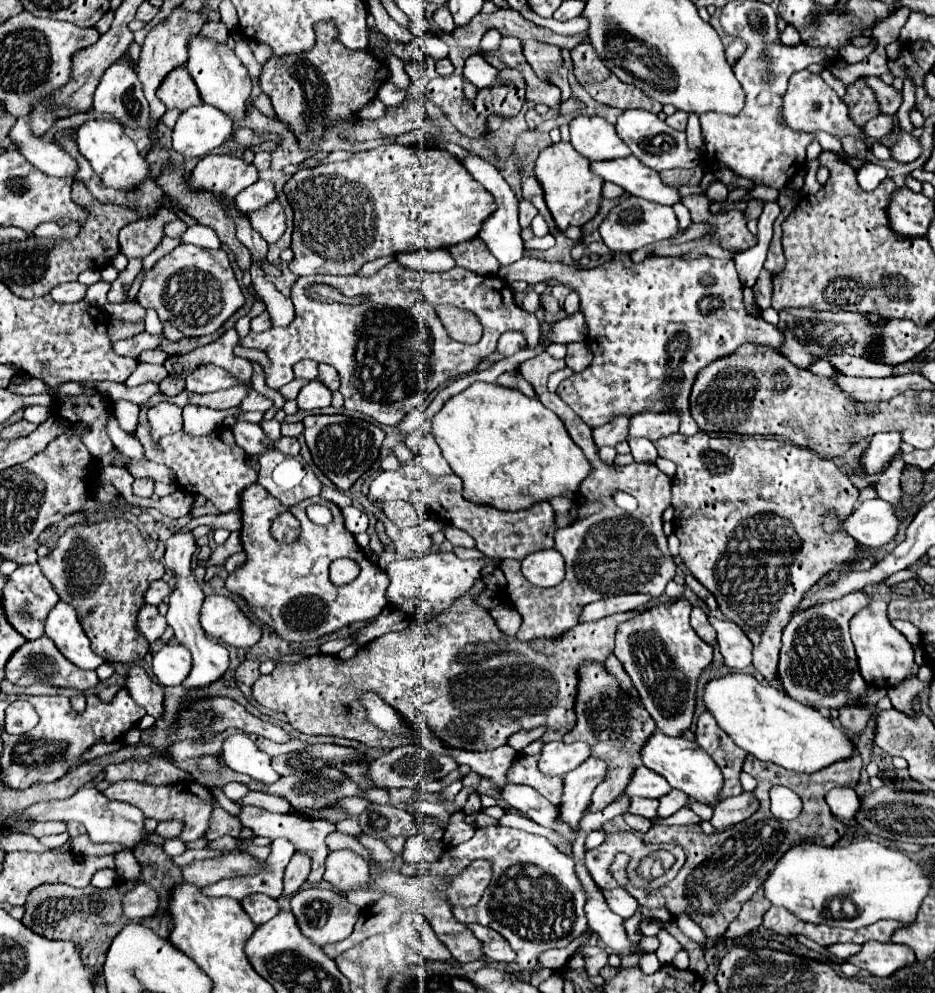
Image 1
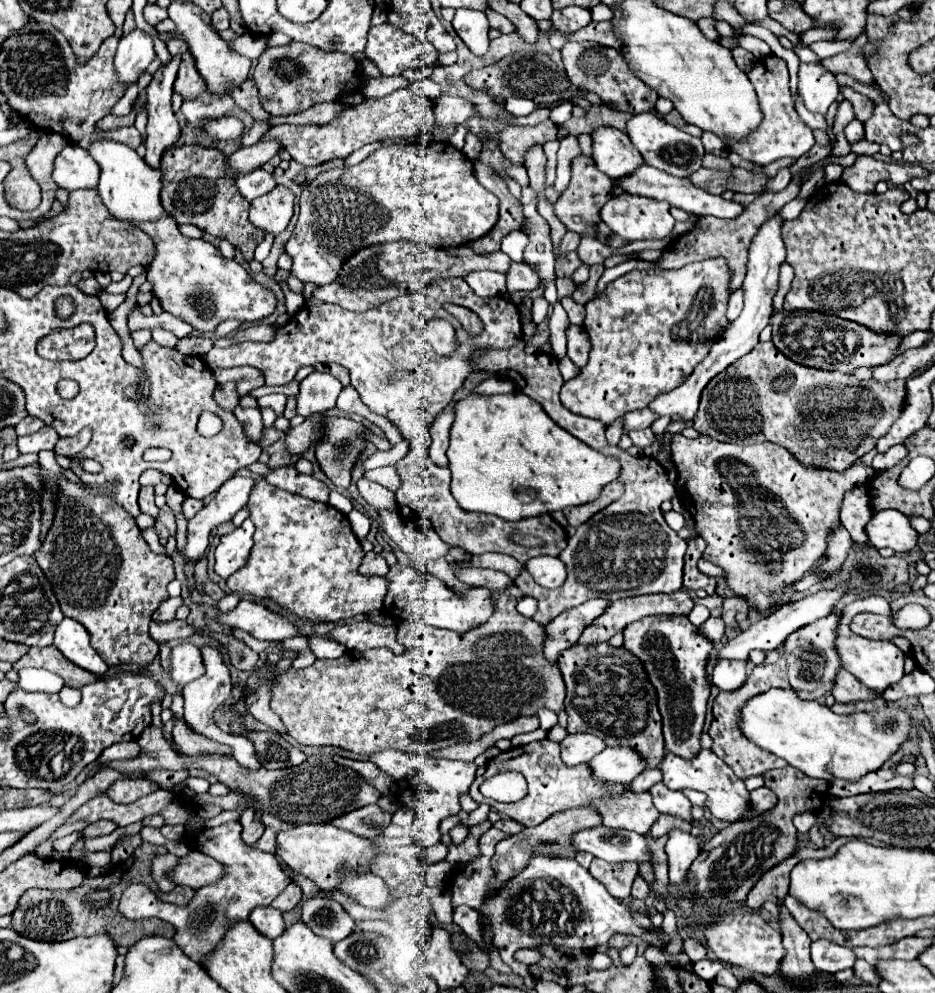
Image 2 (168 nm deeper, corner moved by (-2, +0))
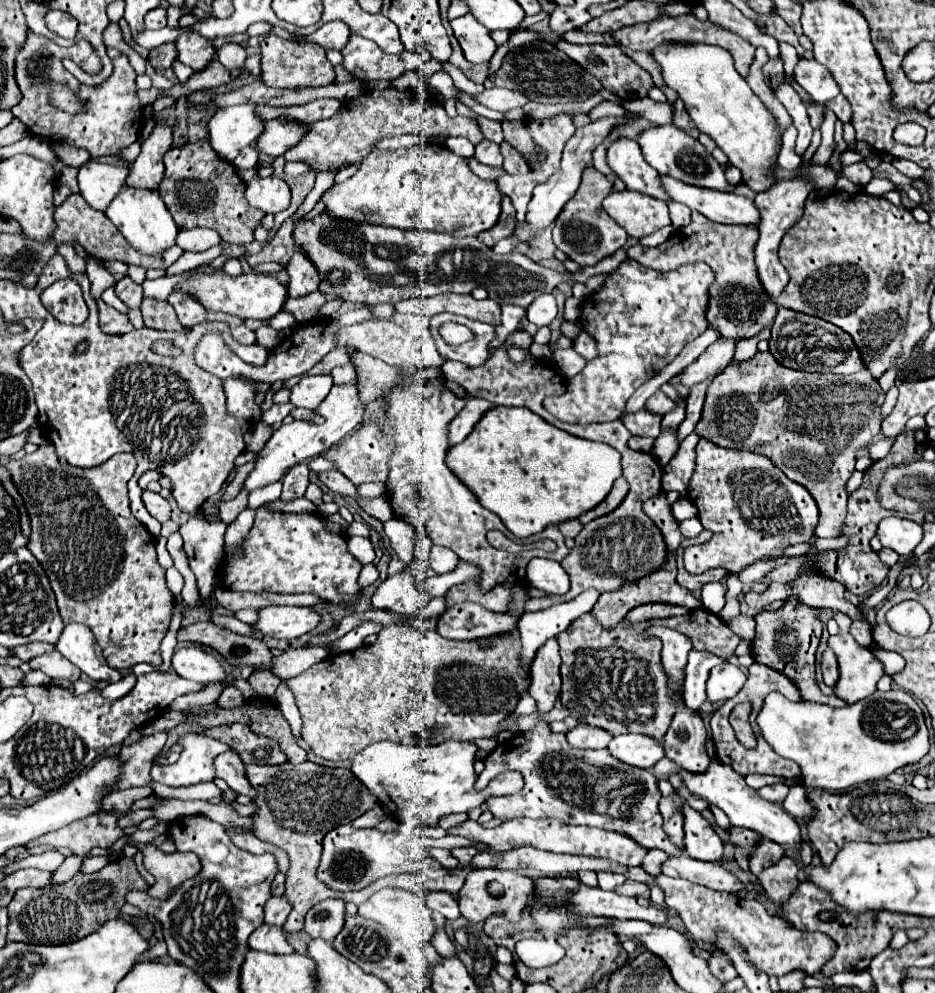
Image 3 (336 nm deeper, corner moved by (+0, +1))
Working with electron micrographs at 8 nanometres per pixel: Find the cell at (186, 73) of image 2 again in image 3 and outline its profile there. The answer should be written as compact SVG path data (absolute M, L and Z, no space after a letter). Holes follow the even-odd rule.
M190 27L182 31L182 35L176 39L176 45L178 45L178 59L184 65L192 67L194 71L204 69L214 55L212 41L202 37L198 31L192 31Z

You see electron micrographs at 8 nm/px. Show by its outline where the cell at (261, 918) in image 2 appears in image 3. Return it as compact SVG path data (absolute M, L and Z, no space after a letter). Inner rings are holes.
M260 925L252 935L250 935L250 947L254 951L264 951L264 953L274 953L274 955L290 955L294 953L292 945L288 943L286 935L278 927L266 927Z

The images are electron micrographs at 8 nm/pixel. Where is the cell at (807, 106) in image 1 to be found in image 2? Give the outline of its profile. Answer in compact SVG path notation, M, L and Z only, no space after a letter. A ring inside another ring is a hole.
M800 64L798 94L810 112L826 116L830 104L838 96L838 82L834 74L824 70L820 64Z

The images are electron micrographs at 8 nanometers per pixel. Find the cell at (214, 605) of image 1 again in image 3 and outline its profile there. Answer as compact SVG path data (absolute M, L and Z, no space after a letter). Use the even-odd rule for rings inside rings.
M266 607L260 609L256 627L276 639L298 639L318 627L320 615L308 607Z

